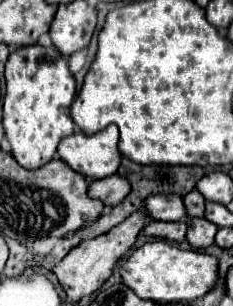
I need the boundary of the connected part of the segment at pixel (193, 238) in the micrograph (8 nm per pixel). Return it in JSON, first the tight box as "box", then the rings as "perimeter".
{"box":[187,217,217,249],"perimeter":[[[205,217],[197,219],[187,219],[187,241],[193,249],[207,249],[215,243],[215,233],[217,227],[209,223]]]}

